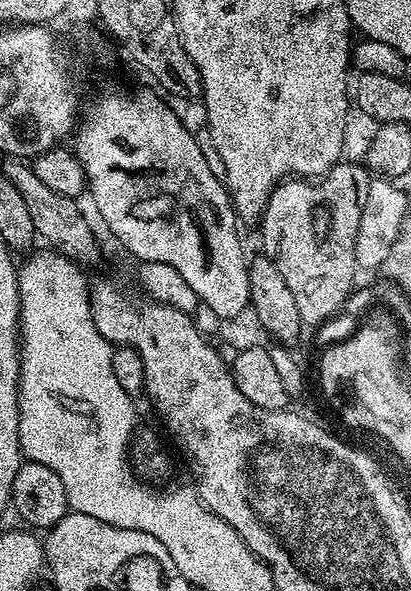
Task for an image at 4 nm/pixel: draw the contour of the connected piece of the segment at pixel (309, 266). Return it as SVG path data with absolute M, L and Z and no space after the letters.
M341 161L317 180L288 178L276 185L259 220L262 252L284 276L296 300L304 326L317 327L340 312L349 297L350 282L357 275L356 241L363 201L371 182L370 172L356 162Z

